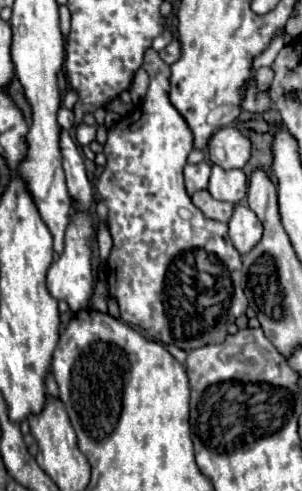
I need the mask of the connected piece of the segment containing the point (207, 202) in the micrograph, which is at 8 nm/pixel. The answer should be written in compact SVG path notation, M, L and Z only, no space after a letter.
M207 190L195 192L191 196L191 200L207 218L213 218L213 220L219 220L219 222L229 222L231 214L233 214L233 206L229 202L215 200Z

